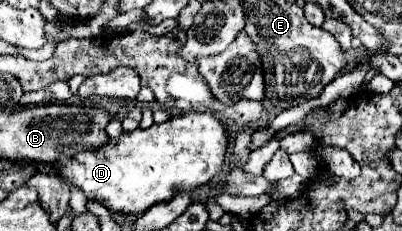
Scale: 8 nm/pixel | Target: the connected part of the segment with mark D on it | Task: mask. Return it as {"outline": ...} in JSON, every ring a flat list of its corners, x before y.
{"outline":[[187,113,181,117,171,117,161,125,151,125,149,129,123,131,121,137,109,139,105,149,97,153,77,153,73,161,57,161,55,167,61,179,77,185,87,199,99,201,113,213,123,215,141,215,159,201,167,201,179,191,193,191,203,183,209,183,213,177,221,175,221,165,225,149,229,145,229,129,209,113]]}

